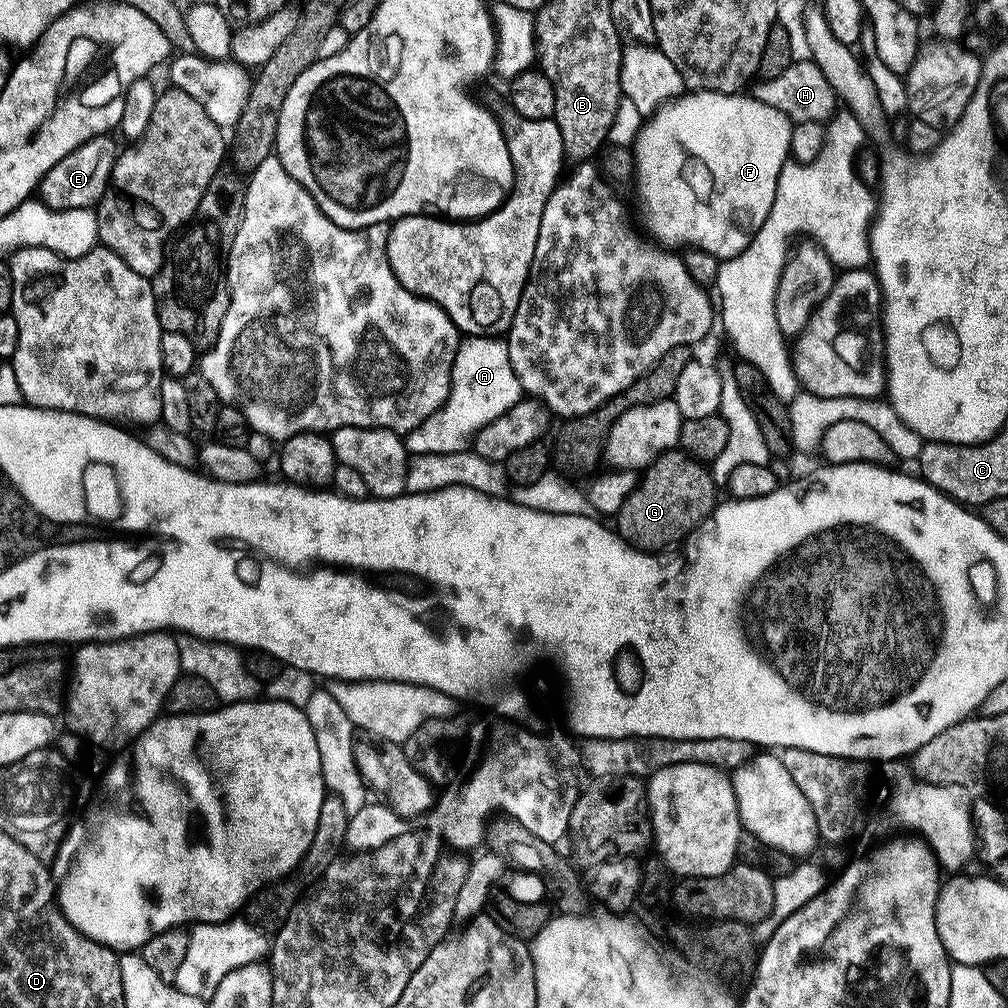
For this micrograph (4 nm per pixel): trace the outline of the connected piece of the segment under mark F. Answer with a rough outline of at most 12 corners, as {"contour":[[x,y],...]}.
{"contour":[[689,91],[634,145],[657,245],[727,258],[770,214],[788,115]]}

